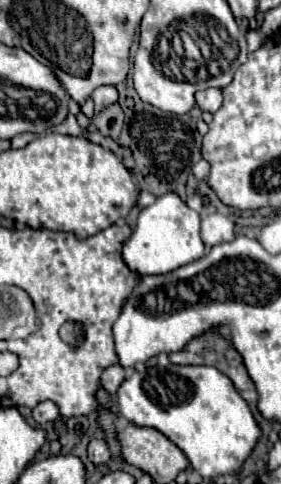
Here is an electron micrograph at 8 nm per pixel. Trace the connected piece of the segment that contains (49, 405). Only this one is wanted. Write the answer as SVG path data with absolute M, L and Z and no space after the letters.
M43 401L33 409L33 419L41 425L47 421L53 421L57 417L59 417L59 407L53 401Z

